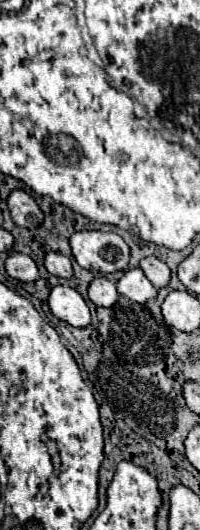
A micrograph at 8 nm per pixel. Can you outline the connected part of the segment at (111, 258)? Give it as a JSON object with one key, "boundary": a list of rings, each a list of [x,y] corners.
{"boundary":[[[78,231],[70,237],[70,247],[78,265],[92,273],[108,275],[128,269],[130,247],[116,233]]]}

